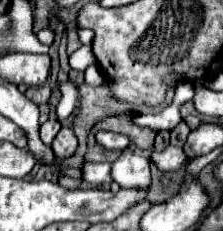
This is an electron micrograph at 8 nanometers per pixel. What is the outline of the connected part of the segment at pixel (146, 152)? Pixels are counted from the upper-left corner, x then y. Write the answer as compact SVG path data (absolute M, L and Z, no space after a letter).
M130 144L126 150L120 152L132 152L136 156L144 156L148 158L160 172L176 172L186 160L188 156L184 154L184 150L180 146L168 144L164 150L154 150L154 148L138 148L136 144Z

